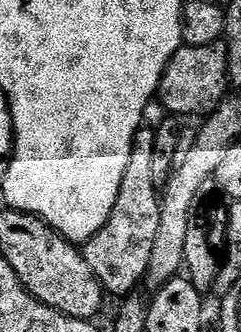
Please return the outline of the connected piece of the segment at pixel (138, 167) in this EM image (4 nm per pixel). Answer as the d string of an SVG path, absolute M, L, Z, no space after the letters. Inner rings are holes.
M148 126L141 127L138 136L144 140L144 148L134 146L130 150L130 162L126 162L126 174L122 174L122 186L118 190L118 198L114 202L114 210L110 210L110 218L106 218L106 226L98 230L82 245L82 251L90 270L98 278L98 282L103 286L105 293L109 297L127 297L135 293L136 288L147 277L148 267L150 266L150 254L154 254L154 238L158 235L158 214L160 213L160 196L158 186L154 182L154 142L152 137L153 129Z

